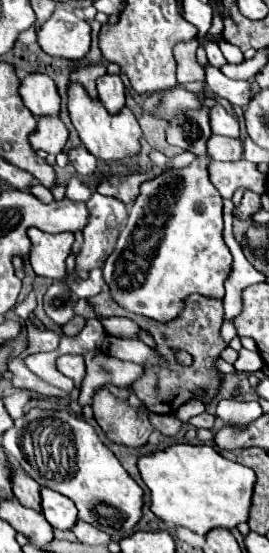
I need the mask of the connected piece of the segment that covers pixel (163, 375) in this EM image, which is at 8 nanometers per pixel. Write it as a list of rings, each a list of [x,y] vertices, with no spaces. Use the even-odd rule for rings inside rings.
[[[192,294],[188,298],[188,308],[180,314],[178,320],[174,322],[150,322],[150,318],[138,318],[134,314],[130,314],[130,318],[144,330],[148,330],[156,342],[156,352],[160,352],[166,362],[160,362],[158,366],[154,364],[142,364],[144,366],[144,374],[132,382],[132,390],[134,394],[142,400],[142,404],[154,412],[154,414],[174,414],[182,404],[200,398],[204,404],[210,404],[214,400],[214,396],[218,394],[224,374],[218,372],[216,368],[216,360],[220,358],[220,352],[228,346],[222,336],[220,336],[220,326],[222,326],[222,300],[218,298],[210,298],[210,296],[202,296],[202,294]],[[178,350],[186,350],[188,354],[192,354],[192,364],[190,366],[180,366],[174,356]]]

